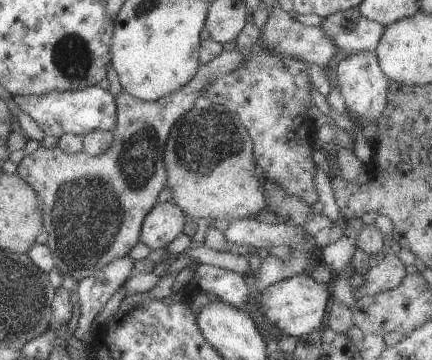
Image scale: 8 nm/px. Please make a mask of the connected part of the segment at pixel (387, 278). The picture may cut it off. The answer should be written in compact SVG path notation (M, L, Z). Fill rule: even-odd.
M385 254L379 264L365 272L363 283L353 290L353 297L358 300L363 296L391 289L399 285L405 274L405 266L399 258L395 254Z

